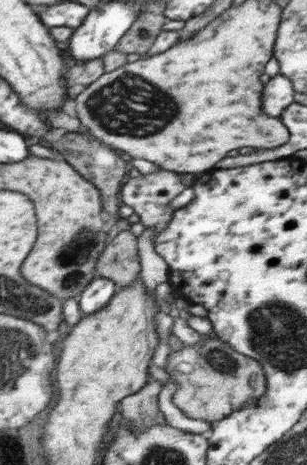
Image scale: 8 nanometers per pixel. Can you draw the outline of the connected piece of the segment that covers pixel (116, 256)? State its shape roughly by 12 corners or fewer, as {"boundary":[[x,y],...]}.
{"boundary":[[118,227],[102,250],[97,276],[118,289],[134,284],[138,238]]}

